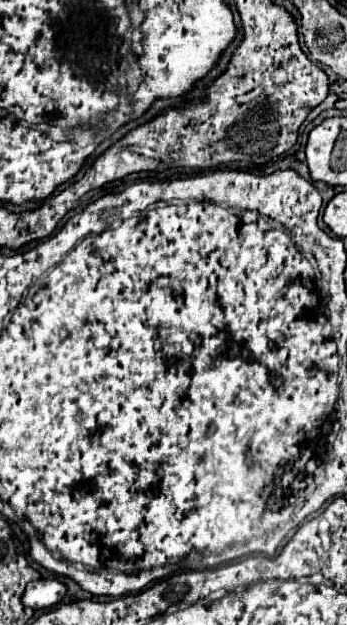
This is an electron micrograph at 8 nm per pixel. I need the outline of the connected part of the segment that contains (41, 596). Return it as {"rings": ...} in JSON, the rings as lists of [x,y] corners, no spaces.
{"rings":[[[38,579],[28,583],[22,601],[30,609],[48,609],[54,607],[56,603],[62,601],[66,593],[66,585],[56,581],[56,579]]]}

